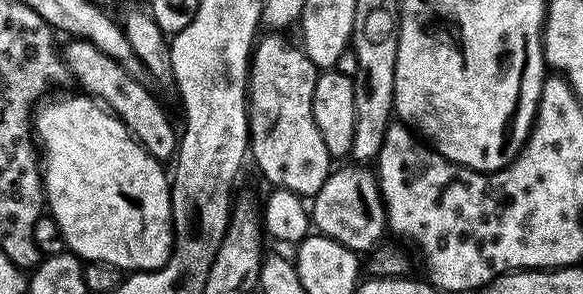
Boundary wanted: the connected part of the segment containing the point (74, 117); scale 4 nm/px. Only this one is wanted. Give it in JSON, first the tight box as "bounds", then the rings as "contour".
{"bounds":[33,93,173,272],"contour":[[[78,93],[75,97],[65,97],[49,102],[45,107],[40,106],[33,120],[35,137],[41,152],[42,181],[45,184],[46,208],[56,223],[66,248],[86,262],[105,262],[126,272],[153,272],[161,269],[169,261],[173,252],[173,208],[170,206],[170,180],[163,171],[164,166],[135,139],[130,129],[113,113],[109,112],[94,98]]]}

